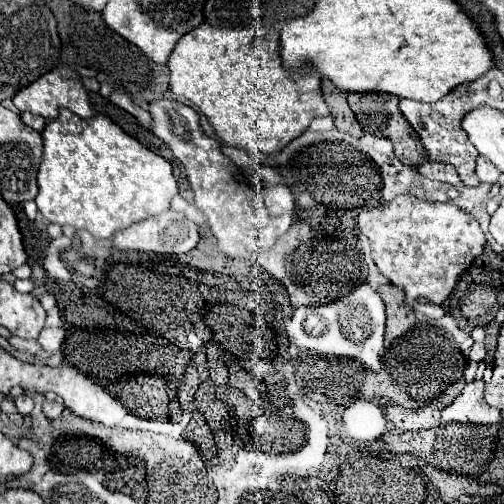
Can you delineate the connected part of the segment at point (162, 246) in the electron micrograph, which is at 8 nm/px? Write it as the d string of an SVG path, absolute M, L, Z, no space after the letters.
M165 212L147 218L145 222L137 222L129 228L123 228L113 236L113 246L119 250L139 250L139 252L155 252L155 254L187 254L197 246L197 242L199 242L199 226L187 220L179 212L177 214Z

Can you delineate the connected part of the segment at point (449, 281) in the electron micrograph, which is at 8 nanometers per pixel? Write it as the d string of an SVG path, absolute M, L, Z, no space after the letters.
M403 194L395 196L389 202L379 202L373 208L363 208L357 220L359 230L369 238L375 266L383 276L389 278L391 284L399 286L405 292L405 300L415 312L427 314L429 318L441 318L445 314L443 302L451 296L459 276L471 266L471 262L483 252L485 246L485 234L481 232L479 222L453 202L427 202Z

